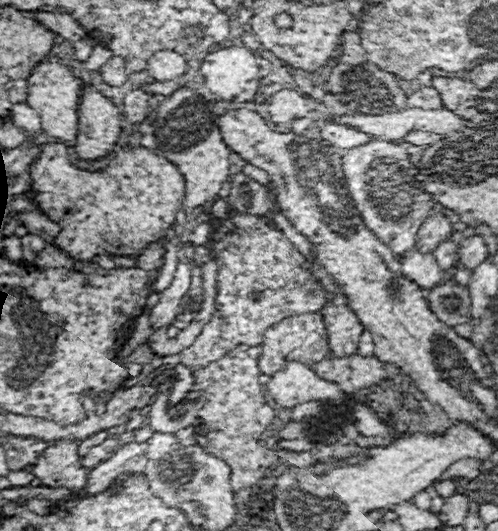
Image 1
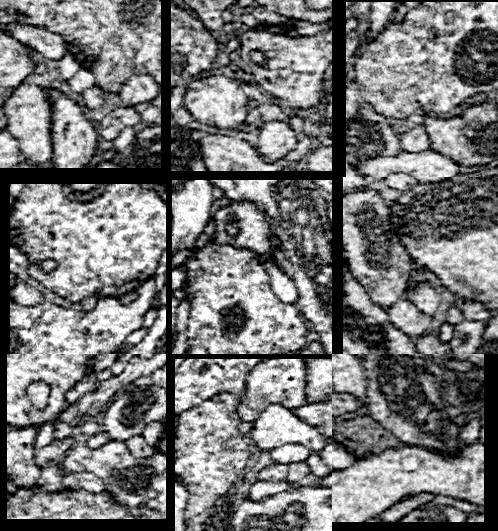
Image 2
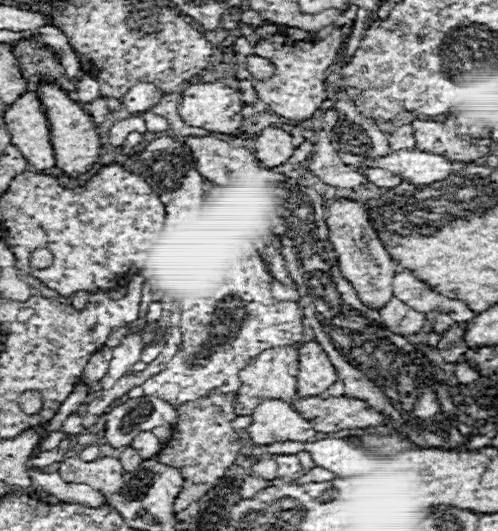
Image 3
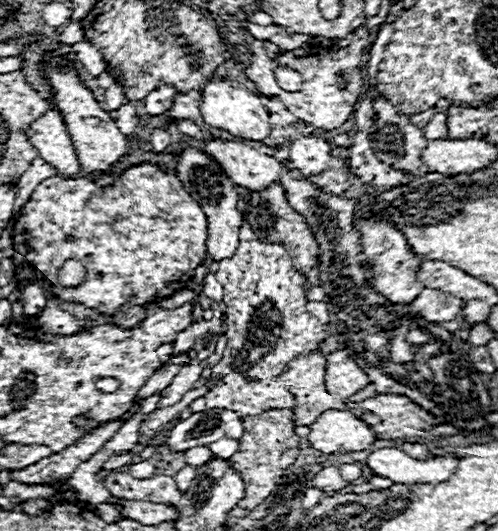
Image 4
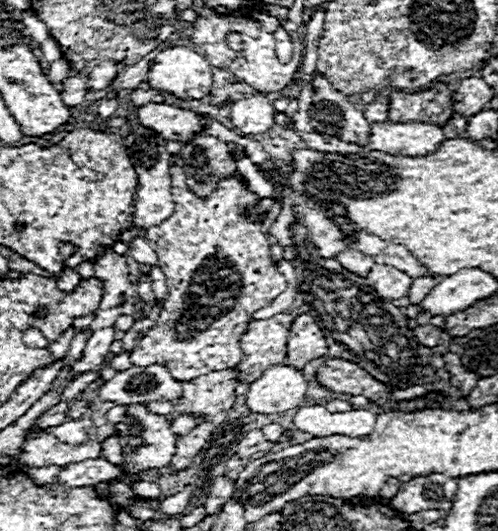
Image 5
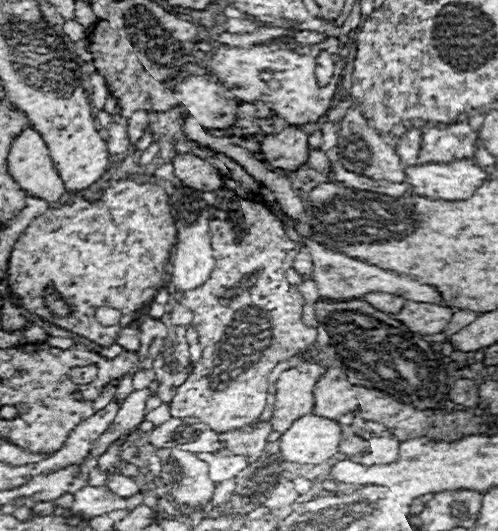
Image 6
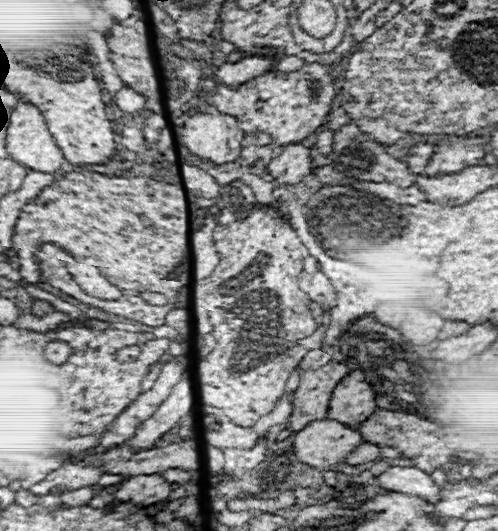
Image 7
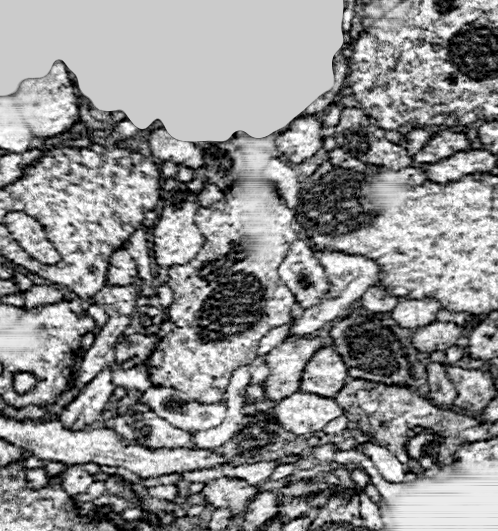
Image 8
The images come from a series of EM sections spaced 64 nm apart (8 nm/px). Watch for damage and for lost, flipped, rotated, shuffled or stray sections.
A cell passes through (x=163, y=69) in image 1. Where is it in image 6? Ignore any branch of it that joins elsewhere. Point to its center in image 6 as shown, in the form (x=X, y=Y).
(x=139, y=120)

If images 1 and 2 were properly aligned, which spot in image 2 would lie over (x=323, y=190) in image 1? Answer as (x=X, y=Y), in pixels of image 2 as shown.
(x=305, y=235)

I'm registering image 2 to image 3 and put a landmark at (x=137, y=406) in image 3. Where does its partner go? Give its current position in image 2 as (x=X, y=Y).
(x=144, y=393)

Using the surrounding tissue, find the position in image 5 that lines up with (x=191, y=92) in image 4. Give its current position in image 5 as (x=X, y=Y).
(x=141, y=65)

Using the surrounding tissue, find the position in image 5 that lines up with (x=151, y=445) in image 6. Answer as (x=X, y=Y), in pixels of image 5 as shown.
(x=109, y=394)

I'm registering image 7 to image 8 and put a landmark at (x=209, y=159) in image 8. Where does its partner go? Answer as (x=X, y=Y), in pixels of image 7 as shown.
(x=220, y=187)

